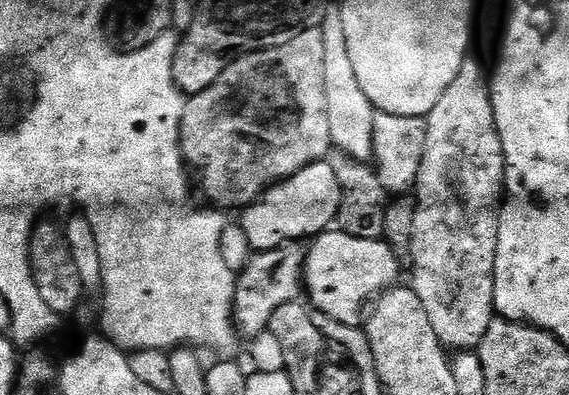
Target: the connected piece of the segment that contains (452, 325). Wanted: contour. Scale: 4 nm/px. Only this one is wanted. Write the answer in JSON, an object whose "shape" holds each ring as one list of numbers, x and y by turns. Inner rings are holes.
{"shape":[[474,58,467,59,465,66,456,74,452,86,444,90,444,95,440,97,440,102,432,106,432,110,424,117,426,122,426,141,424,142,424,158,420,162,420,174,416,185,418,200,414,204,414,221,412,222,412,238,408,255,414,263,414,281,412,287,414,293,424,302,424,310,428,310,428,322,432,322,432,330,436,330,436,338,441,342,446,350,474,350,479,342,484,338,488,326,494,319,494,267,496,266,496,246,498,245,498,218,504,199,504,189,506,186,506,159,504,150,500,142,500,134,494,125,494,111,490,106,490,96,488,82,484,73,484,68,474,61]]}

